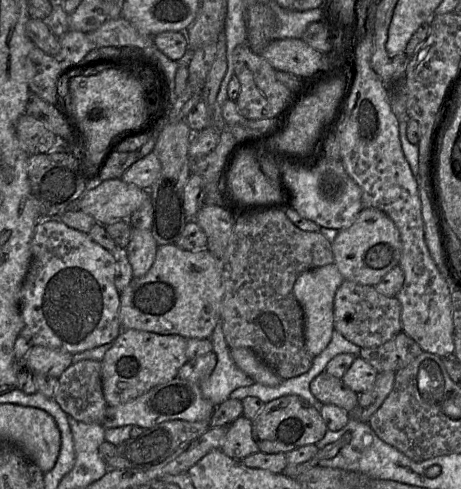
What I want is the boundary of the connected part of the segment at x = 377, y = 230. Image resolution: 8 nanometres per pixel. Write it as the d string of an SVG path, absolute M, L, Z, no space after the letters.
M363 208L354 222L339 231L332 242L334 264L346 280L376 286L382 277L399 264L402 243L391 218L377 208Z

